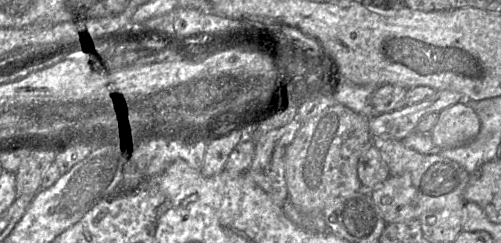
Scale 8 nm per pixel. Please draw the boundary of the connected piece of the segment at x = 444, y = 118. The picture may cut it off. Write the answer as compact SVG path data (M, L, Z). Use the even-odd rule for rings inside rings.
M458 102L439 112L430 136L439 148L457 148L473 141L480 128L476 112L469 105Z

